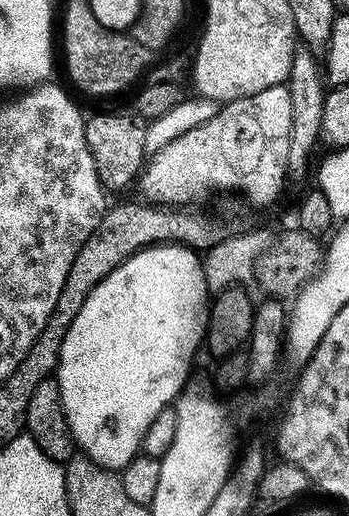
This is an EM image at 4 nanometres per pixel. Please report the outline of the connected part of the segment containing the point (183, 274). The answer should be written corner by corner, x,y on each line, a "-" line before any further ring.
159,243
153,247
146,247
143,251
137,251
116,269
112,269
112,273
108,273
108,277
104,277
104,281
100,281
100,285
96,285
96,289
92,289
92,293
88,293
88,301
84,301
84,309
80,309
80,313
76,313
76,321
72,321
72,325
64,337
64,345
60,349
60,361
56,372
66,420
77,450
81,454
87,455
96,465
106,467
115,473
121,472
122,468
134,460
135,455
141,452
148,425
152,425
152,421
156,421
160,412
167,410
173,404
170,402
181,393
185,383
187,386
192,375
190,366
194,363
194,354
197,353
198,346
201,348
204,343
207,314
208,292
202,259
199,252
195,251
193,247
184,247
181,243

